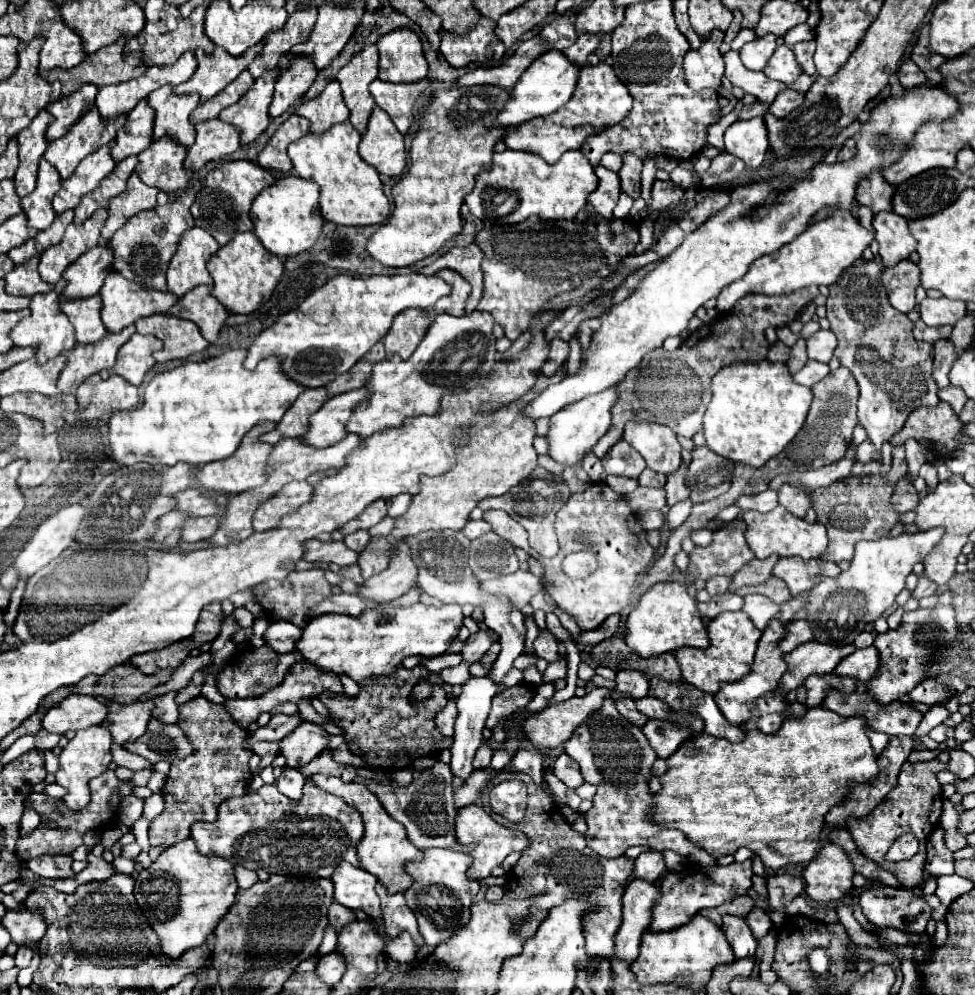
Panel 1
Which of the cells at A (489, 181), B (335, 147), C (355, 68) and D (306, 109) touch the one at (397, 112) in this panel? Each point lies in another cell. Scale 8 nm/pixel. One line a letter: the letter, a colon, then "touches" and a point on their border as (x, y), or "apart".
A: apart
B: apart
C: touches (371, 92)
D: apart

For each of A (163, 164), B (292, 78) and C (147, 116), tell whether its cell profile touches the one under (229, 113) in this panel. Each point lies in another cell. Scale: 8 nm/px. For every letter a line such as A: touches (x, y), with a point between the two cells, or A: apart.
A: apart
B: touches (271, 98)
C: apart

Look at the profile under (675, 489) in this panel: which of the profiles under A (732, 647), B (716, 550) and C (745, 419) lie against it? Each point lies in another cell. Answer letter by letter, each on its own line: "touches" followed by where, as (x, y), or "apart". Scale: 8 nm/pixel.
A: apart
B: apart
C: apart

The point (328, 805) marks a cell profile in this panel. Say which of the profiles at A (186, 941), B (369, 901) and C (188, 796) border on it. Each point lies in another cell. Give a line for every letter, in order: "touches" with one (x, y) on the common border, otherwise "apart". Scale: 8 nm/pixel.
A: touches (210, 854)
B: touches (341, 862)
C: touches (217, 813)

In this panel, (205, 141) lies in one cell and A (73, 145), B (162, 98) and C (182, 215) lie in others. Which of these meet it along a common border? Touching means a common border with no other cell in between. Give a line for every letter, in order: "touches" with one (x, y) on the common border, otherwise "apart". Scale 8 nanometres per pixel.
A: apart
B: touches (194, 137)
C: apart

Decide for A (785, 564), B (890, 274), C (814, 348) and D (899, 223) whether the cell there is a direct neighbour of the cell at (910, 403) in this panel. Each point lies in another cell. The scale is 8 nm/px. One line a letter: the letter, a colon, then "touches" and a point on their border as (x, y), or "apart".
A: apart
B: touches (888, 297)
C: touches (837, 340)
D: touches (881, 262)

